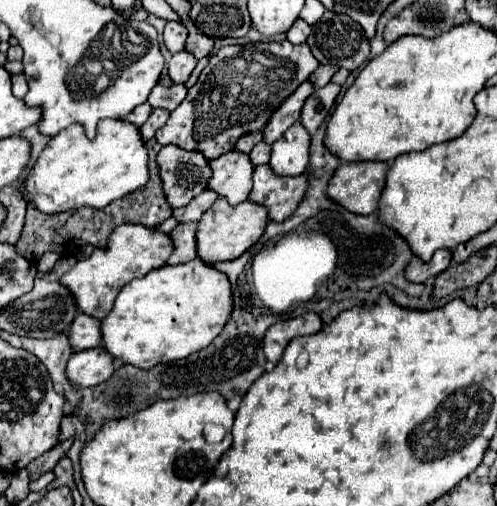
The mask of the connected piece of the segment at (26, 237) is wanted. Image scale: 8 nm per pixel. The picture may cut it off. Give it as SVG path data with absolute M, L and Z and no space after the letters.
M151 138L147 142L149 148L149 172L151 178L149 182L135 190L133 194L127 194L125 198L119 198L107 208L79 208L79 210L67 210L61 214L43 214L41 210L35 210L35 204L27 206L27 218L25 226L21 232L21 238L17 242L19 254L27 256L29 260L41 258L45 252L61 252L61 254L71 254L73 248L85 248L85 246L95 246L95 248L105 248L107 236L119 226L119 224L145 224L145 226L155 226L165 222L171 214L173 208L169 206L165 194L163 194L163 180L159 178L159 164L157 164L157 154L161 150L159 142Z

